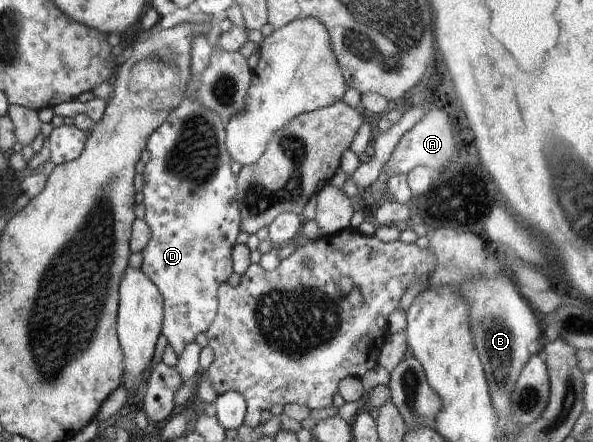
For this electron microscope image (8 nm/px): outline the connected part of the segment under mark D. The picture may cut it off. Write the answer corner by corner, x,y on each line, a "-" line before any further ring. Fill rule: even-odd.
184,95
182,102
168,114
165,121
159,127
156,127
156,130
147,140
146,149
150,152
151,158
150,161
146,163
145,170
142,174
144,184
138,198
139,201
144,204
145,216
143,219
151,228
151,235
153,238
150,239
150,242
142,251
143,262
141,269
144,271
144,274
148,275
149,280
158,287
158,290
162,295
164,314
161,333
166,336
168,344
175,350
178,358
181,357
185,346
194,343
194,339
201,332
206,333
210,324
215,320
219,307
219,300
217,297
219,286
222,283
226,283
233,273
232,251
234,246
237,245
237,236
241,231
241,214
237,203
237,176
234,175
230,169
230,162
232,162
232,159
225,145
225,125
226,121
222,120
216,113
205,109
196,99
190,99
188,96

